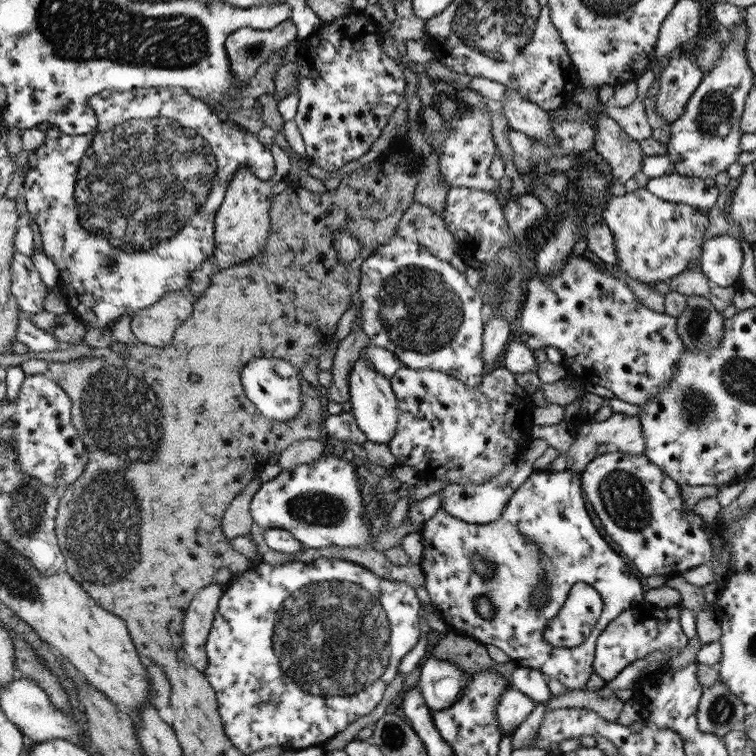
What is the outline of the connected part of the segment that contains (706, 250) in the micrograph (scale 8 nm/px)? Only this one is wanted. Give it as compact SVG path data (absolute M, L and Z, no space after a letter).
M733 234L718 235L703 241L701 248L698 270L705 274L712 284L724 288L740 284L744 251L742 244Z

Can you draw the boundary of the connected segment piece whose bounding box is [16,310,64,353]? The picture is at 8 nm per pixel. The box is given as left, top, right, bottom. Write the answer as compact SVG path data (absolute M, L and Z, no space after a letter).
M18 310L18 335L16 335L16 342L22 342L24 346L28 346L30 351L36 353L60 350L64 346L52 334L40 330L38 326L32 323L30 315L20 310Z

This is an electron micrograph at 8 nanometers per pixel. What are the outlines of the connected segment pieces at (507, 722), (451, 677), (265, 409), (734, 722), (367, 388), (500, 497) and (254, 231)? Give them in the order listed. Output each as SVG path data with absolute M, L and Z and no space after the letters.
M508 688L502 692L502 698L496 704L496 719L502 727L502 736L514 732L534 707L536 702L519 690Z
M430 656L422 668L418 686L430 711L444 711L460 699L468 673L460 670L454 662L438 660Z
M256 358L246 364L241 371L241 384L245 396L271 422L286 423L300 415L303 408L301 395L300 369L281 358Z
M721 680L703 689L697 708L698 728L725 738L726 733L741 727L746 718L745 703Z
M364 348L359 360L349 376L349 394L352 403L351 414L356 420L357 426L365 433L366 439L378 444L388 445L394 439L398 427L398 402L391 388L390 381L385 376L370 369L365 360L365 354L369 348Z
M518 458L514 460L514 463L508 464L508 467L504 467L504 471L500 475L484 484L477 484L476 486L475 484L452 483L440 492L443 498L441 508L446 509L453 517L465 520L469 524L482 525L494 522L494 520L498 520L502 510L508 505L509 499L515 494L520 484L533 472L535 472L533 465L526 464L522 458Z
M276 143L270 145L274 158L274 176L269 181L260 180L254 176L250 168L240 168L232 180L228 182L227 191L223 203L215 212L215 255L214 273L222 268L228 268L232 264L244 262L250 256L256 256L266 248L268 236L270 236L270 202L273 198L272 186L283 180L291 167L290 156Z

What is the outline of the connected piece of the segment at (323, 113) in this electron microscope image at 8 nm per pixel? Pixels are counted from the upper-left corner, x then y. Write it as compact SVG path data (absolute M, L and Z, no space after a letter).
M364 11L346 12L322 26L301 45L296 60L299 102L294 121L300 130L309 164L328 172L359 159L370 147L402 102L406 79L403 67L382 50L385 35Z

